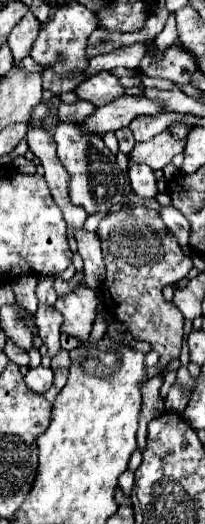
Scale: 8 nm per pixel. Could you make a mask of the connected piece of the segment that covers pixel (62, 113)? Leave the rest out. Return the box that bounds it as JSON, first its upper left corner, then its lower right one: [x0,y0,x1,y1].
[56,101,96,123]

